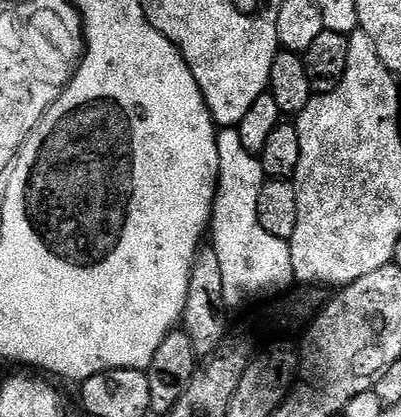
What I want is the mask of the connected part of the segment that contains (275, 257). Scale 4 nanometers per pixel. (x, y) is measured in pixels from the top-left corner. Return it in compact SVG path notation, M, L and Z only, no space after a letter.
M236 128L220 129L216 146L219 147L219 174L209 234L222 267L224 302L231 310L237 310L247 300L273 291L277 284L294 281L291 254L288 241L268 233L259 223L259 193L267 179L260 159L244 149Z

